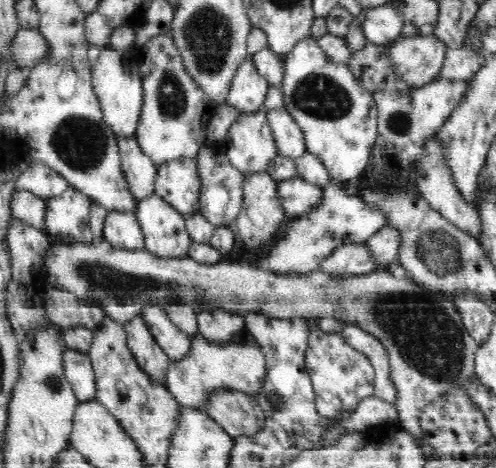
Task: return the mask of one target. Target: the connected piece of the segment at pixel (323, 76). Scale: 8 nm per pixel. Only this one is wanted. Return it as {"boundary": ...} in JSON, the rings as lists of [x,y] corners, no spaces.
{"boundary":[[[310,36],[292,48],[284,61],[284,80],[281,90],[284,96],[285,111],[296,121],[304,134],[307,152],[315,155],[324,164],[334,182],[350,181],[357,178],[368,166],[378,141],[377,107],[373,94],[352,75],[350,67],[344,63],[334,63],[327,59],[318,46],[317,39]]]}

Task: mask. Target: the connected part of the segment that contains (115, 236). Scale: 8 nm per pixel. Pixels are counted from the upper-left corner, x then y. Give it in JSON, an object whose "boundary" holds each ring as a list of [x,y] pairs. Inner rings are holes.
{"boundary":[[[110,211],[102,229],[102,239],[116,248],[136,251],[145,248],[137,217],[132,212]]]}

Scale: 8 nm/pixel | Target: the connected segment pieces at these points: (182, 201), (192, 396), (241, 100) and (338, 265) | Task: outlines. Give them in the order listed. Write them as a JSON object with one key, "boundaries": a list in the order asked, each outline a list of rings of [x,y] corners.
{"boundaries":[[[[178,159],[158,169],[154,192],[182,217],[198,213],[202,183],[196,159]]],[[[246,328],[233,334],[225,343],[208,341],[198,332],[191,336],[191,349],[186,358],[172,361],[168,366],[164,385],[180,406],[203,410],[203,404],[217,388],[257,395],[265,381],[266,373],[264,351]]],[[[251,57],[242,64],[232,80],[231,91],[227,104],[242,113],[252,113],[264,110],[268,90],[271,85],[258,74]]],[[[356,243],[339,247],[328,255],[318,269],[330,278],[348,279],[378,270],[367,244]]]]}

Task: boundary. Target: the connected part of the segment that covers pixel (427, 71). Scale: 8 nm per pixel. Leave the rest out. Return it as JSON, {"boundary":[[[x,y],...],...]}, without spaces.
{"boundary":[[[398,36],[394,41],[384,45],[390,48],[390,57],[395,64],[395,73],[403,77],[408,85],[422,87],[438,79],[446,56],[446,43],[432,36]]]}

